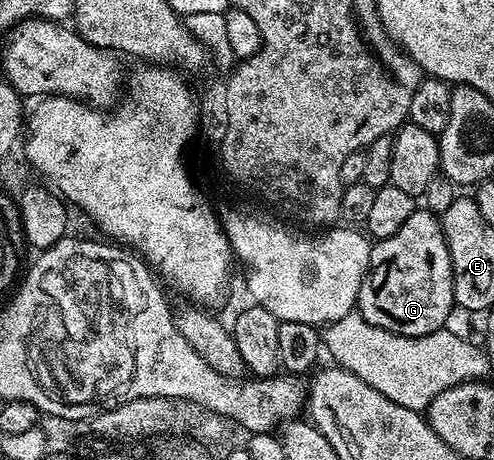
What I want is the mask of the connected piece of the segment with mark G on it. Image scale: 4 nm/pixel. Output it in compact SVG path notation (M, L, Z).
M421 207L417 212L387 239L376 242L369 251L369 270L365 273L363 283L359 287L356 312L375 327L383 327L392 333L404 337L422 337L445 327L447 315L454 312L453 300L453 264L447 247L447 239L441 230L441 223L436 213Z

